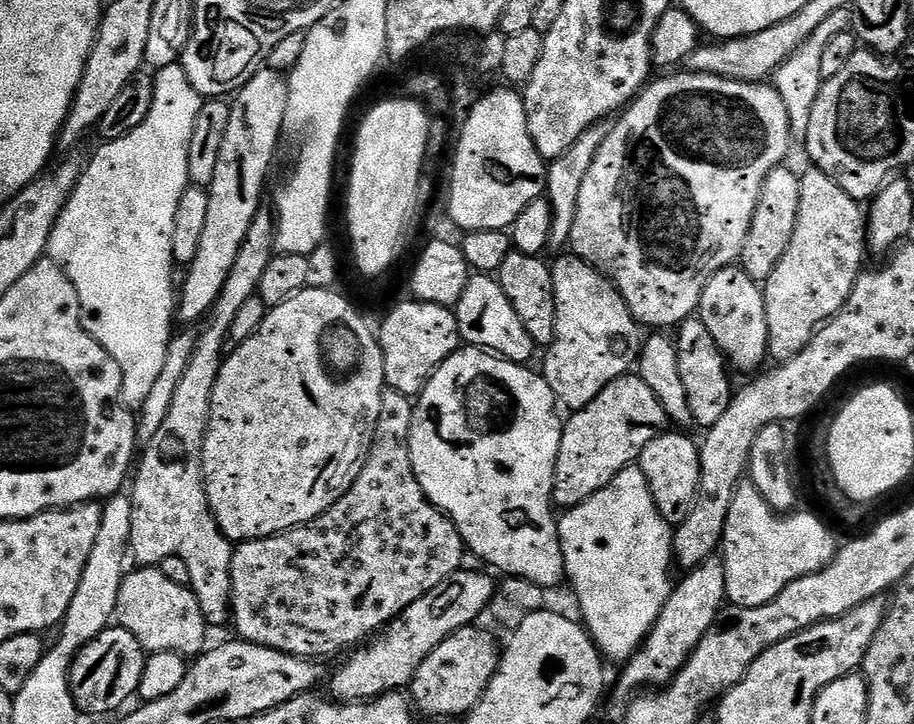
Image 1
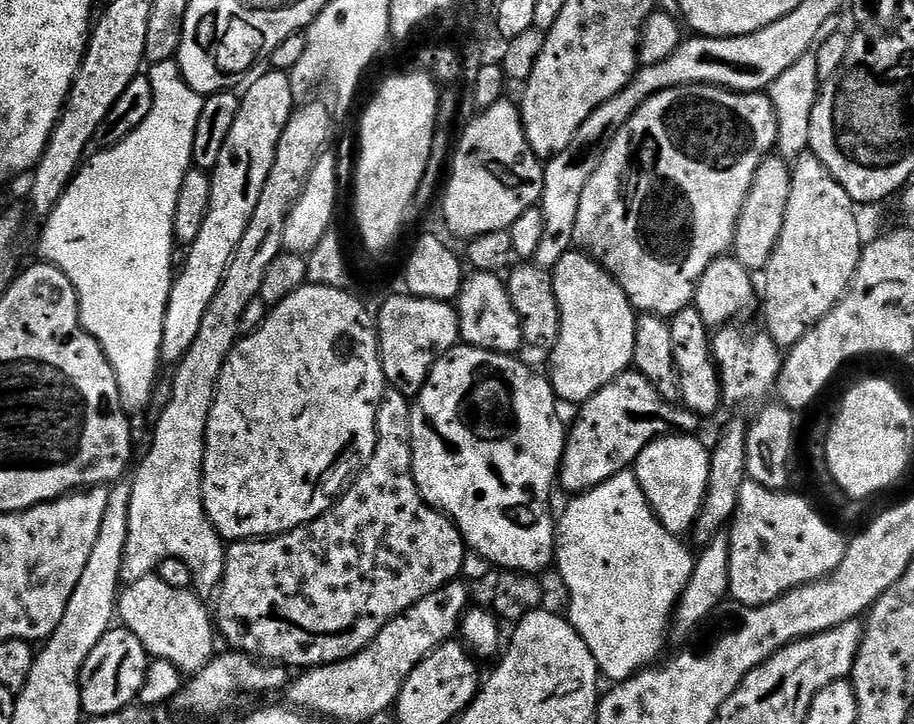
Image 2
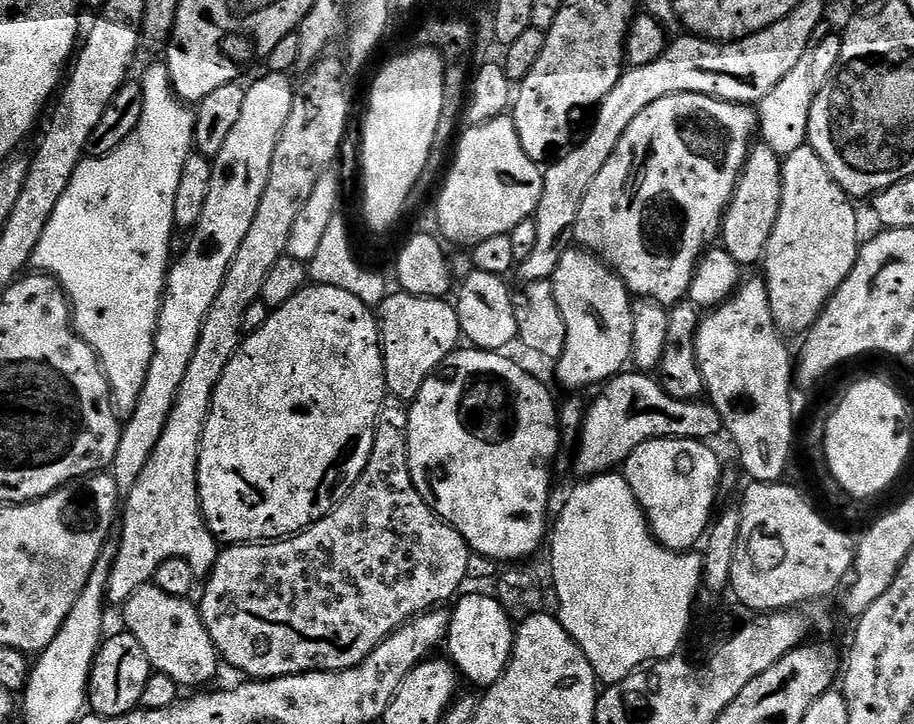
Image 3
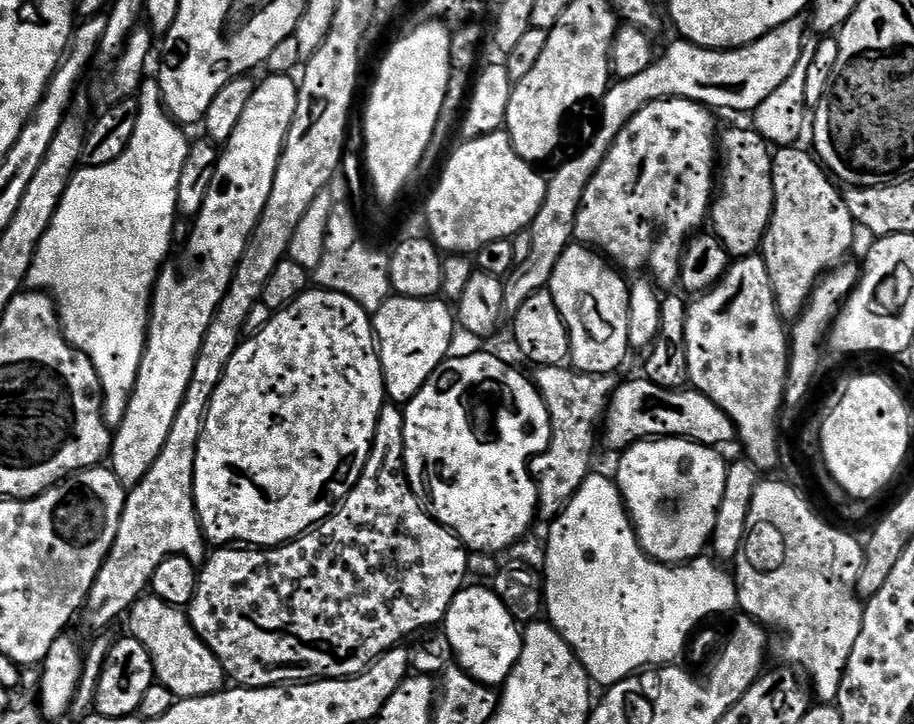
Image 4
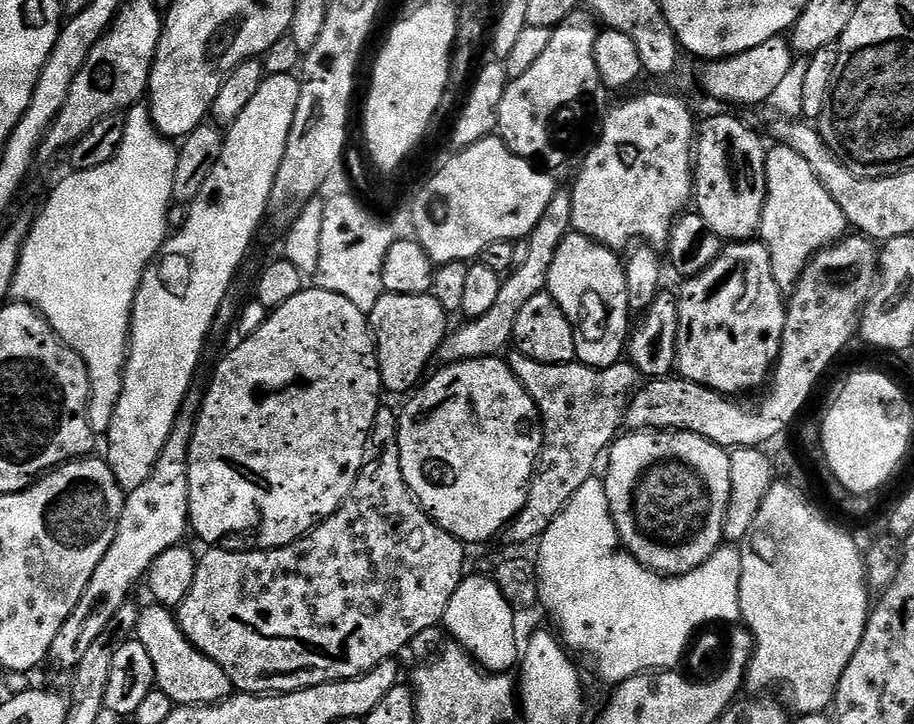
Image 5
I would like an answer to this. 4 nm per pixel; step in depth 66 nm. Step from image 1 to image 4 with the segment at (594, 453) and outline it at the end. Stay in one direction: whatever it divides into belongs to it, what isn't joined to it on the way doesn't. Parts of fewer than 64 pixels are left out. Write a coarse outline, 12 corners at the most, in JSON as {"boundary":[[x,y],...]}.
{"boundary":[[646,378],[617,383],[602,440],[623,450],[679,436],[737,439],[708,395]]}

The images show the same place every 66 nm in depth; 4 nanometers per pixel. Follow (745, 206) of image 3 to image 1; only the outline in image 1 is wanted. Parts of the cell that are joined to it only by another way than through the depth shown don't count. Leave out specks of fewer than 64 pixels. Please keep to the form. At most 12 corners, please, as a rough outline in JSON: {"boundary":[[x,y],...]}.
{"boundary":[[770,172],[760,191],[742,267],[768,280],[798,226],[800,176]]}

